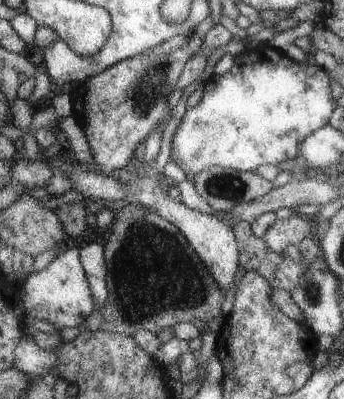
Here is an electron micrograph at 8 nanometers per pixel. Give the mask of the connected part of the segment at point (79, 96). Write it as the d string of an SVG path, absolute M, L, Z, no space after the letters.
M211 16L203 20L203 23L200 23L189 37L190 41L185 48L177 49L169 54L164 54L159 48L153 48L151 51L123 60L102 74L87 80L84 84L73 87L71 96L74 111L84 128L96 164L101 166L103 174L111 175L114 170L134 167L133 154L135 154L135 150L153 132L162 131L167 126L172 115L172 107L168 98L176 90L180 77L183 75L187 64L190 63L190 59L201 49L205 36L213 28L213 24L215 22L211 20Z

